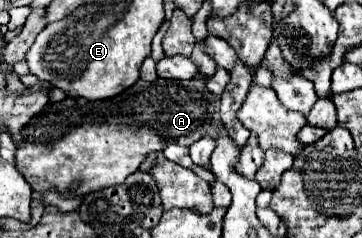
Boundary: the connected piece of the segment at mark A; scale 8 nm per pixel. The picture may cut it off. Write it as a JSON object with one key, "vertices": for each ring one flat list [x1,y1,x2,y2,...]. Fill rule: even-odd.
{"vertices":[[138,79,130,89,126,89,124,93,112,97,112,99,104,99,104,101,86,101,86,99,64,99,60,103,56,103,56,113,52,109,44,109,42,113,34,115,30,119,28,125,24,125,22,129,22,135,24,135,24,145,18,147,16,151,16,169,24,175,24,179,30,183,32,191,40,191,40,193,48,193,48,191,56,191,60,193,62,197,76,197,76,195,88,195,92,191,98,191,98,189,104,189,104,187,112,187,112,185,120,185,130,173,138,171,140,163,144,161,146,153,148,151,162,151,166,145,170,143,178,143,178,145,186,145,190,147,194,141,198,141,200,137,204,137,214,121,214,111,216,111,216,103,218,103,218,97,214,93,210,93,206,89,206,81,204,79,190,79,190,81,172,81,172,79,156,79,152,83,148,81,142,81],[78,183,78,187,72,191,72,185]]}

